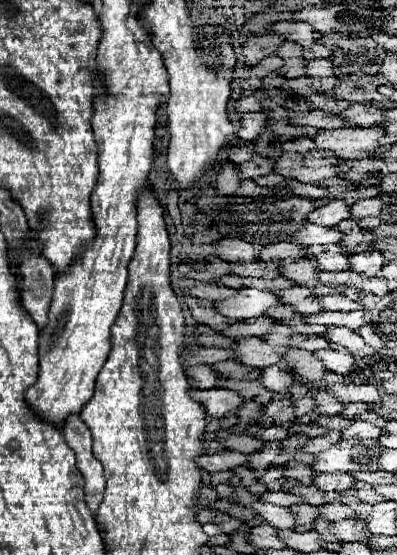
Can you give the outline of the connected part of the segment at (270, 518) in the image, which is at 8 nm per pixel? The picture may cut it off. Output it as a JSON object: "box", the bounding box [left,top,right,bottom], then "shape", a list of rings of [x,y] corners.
{"box":[248,502,296,528],"shape":[[[254,502],[248,506],[252,512],[256,512],[260,518],[264,518],[266,524],[274,528],[294,528],[296,520],[288,508],[280,508],[274,504],[264,504],[264,502]]]}

